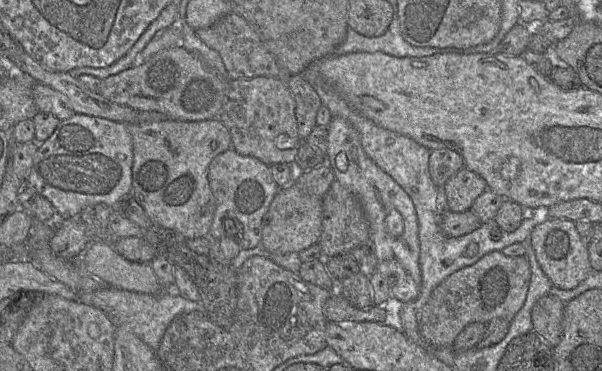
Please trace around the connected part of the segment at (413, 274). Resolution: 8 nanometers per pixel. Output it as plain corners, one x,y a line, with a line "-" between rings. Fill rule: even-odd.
332,117
327,130
326,163
331,166
336,179
350,189
361,203
370,227
370,243
377,257
377,271
388,281
392,297
402,303
415,300
419,295
422,277
419,265
419,226
413,201
389,174
367,156
358,131
347,120
341,117

